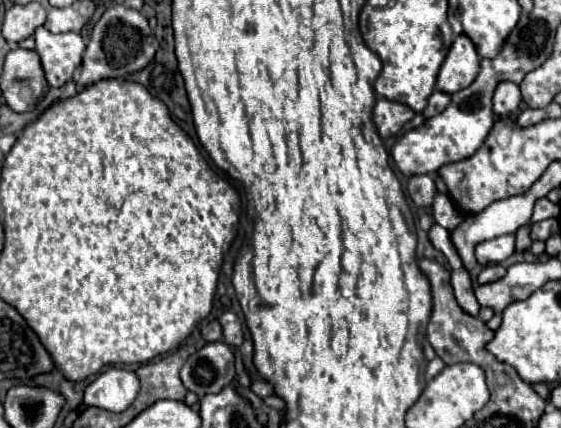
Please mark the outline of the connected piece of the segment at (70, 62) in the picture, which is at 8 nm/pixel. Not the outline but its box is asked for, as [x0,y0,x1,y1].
[35,28,85,86]

